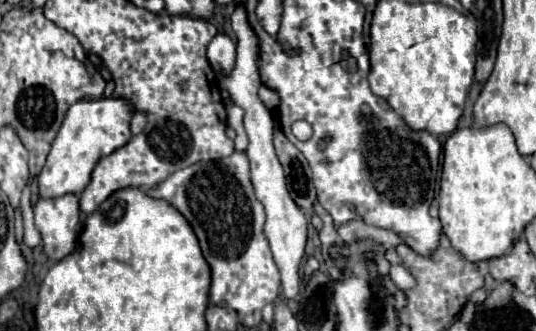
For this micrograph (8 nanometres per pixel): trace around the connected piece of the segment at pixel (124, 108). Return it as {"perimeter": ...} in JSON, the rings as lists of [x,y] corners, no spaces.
{"perimeter":[[[93,99],[93,101],[77,101],[67,111],[67,117],[53,141],[51,153],[47,155],[45,167],[41,169],[39,197],[55,199],[67,193],[81,195],[83,189],[91,181],[91,173],[99,159],[111,155],[115,149],[123,147],[131,139],[129,121],[133,115],[133,107],[125,99]]]}

